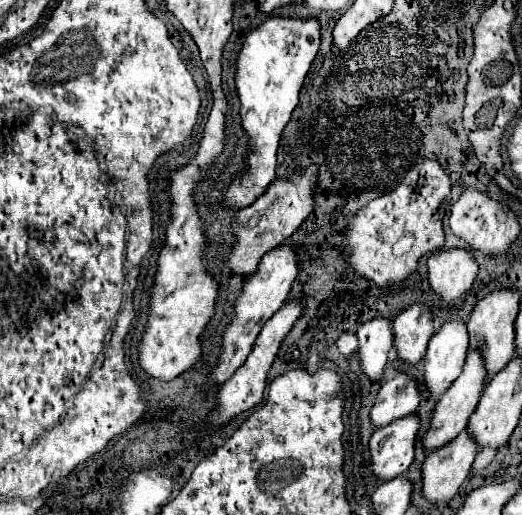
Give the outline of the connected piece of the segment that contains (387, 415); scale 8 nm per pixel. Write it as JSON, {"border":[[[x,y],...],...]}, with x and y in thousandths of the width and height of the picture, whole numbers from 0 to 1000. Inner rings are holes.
{"border":[[[761,724],[753,736],[738,740],[726,751],[722,779],[707,798],[711,825],[730,833],[745,825],[749,817],[780,810],[799,794],[803,779],[807,771],[803,771],[795,736],[776,724]]]}

